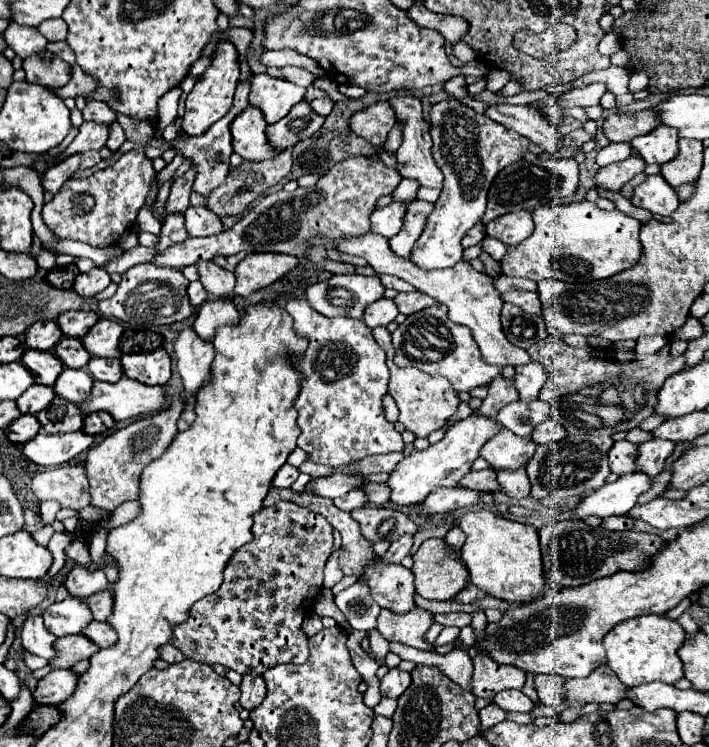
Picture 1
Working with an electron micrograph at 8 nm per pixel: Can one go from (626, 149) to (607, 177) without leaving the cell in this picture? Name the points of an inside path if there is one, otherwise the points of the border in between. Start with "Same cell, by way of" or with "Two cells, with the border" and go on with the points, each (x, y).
Two cells, with the border (599, 167), (609, 166), (610, 164), (623, 162), (624, 160), (630, 158), (630, 156), (632, 155)

